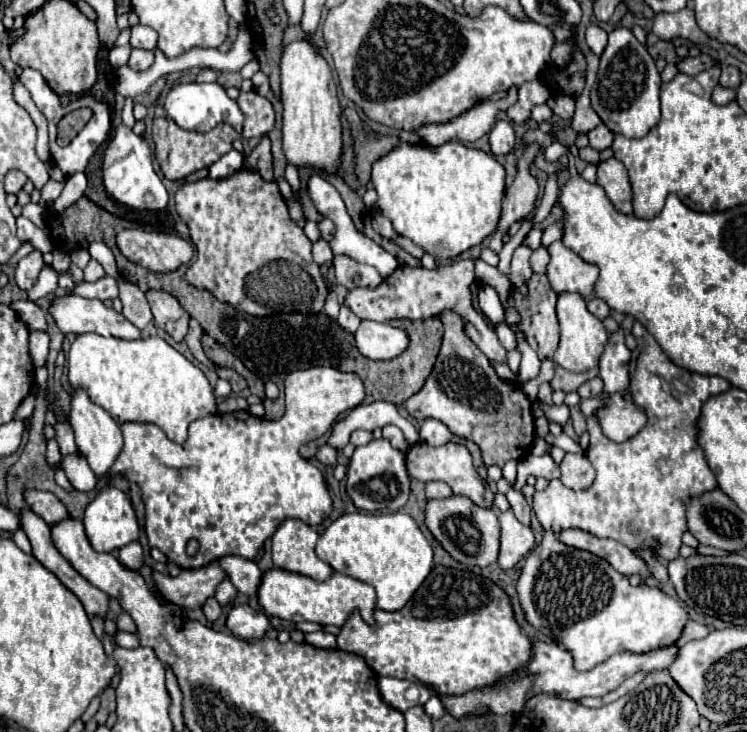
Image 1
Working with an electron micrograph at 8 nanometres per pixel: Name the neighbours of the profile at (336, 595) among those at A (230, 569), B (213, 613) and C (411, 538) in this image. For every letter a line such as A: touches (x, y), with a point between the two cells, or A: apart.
A: touches (258, 584)
B: apart
C: touches (362, 581)

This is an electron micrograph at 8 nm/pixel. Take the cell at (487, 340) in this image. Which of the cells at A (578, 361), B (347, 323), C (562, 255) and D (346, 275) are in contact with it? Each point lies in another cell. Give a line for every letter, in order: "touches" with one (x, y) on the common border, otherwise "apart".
A: apart
B: touches (352, 311)
C: apart
D: touches (367, 287)

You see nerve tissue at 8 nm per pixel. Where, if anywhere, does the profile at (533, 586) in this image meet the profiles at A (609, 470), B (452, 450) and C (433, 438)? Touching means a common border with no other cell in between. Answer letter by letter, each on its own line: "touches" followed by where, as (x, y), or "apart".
A: touches (551, 532)
B: apart
C: apart

